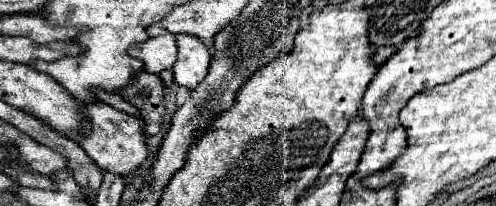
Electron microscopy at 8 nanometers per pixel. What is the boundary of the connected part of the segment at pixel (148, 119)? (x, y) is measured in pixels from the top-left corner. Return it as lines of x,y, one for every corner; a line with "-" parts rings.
149,72
135,74
133,80
119,90
119,96
141,112
141,120
145,124
143,130
149,136
157,134
161,128
161,120
165,114
163,92
165,92
163,80
157,74
149,74

